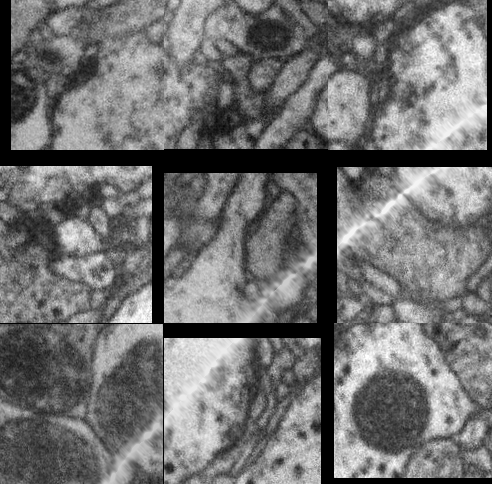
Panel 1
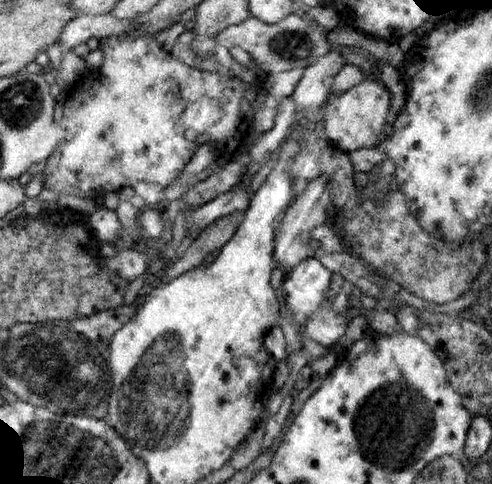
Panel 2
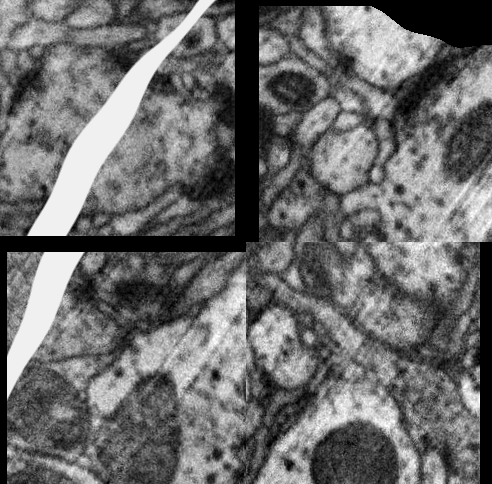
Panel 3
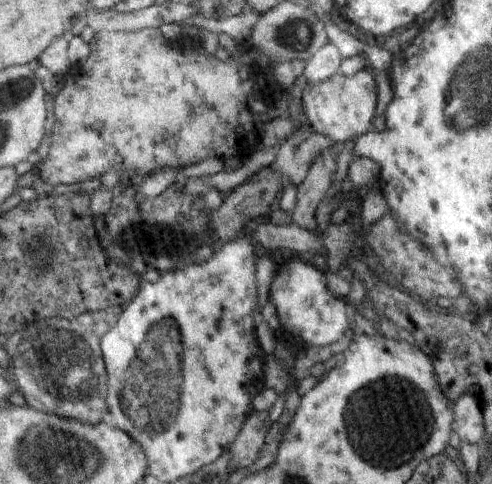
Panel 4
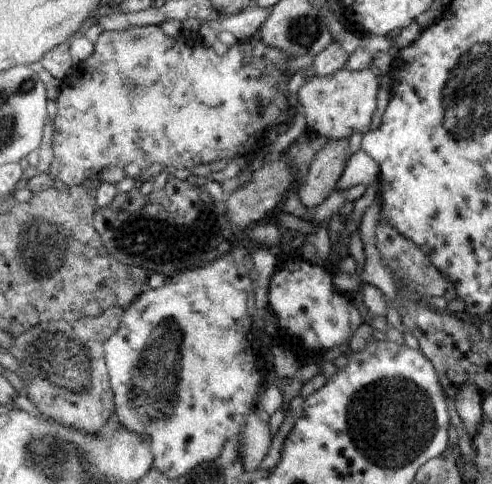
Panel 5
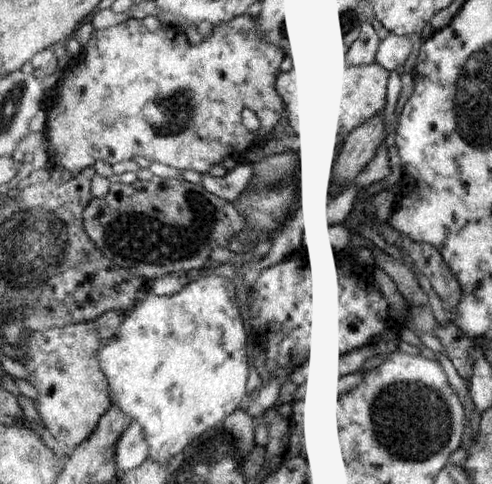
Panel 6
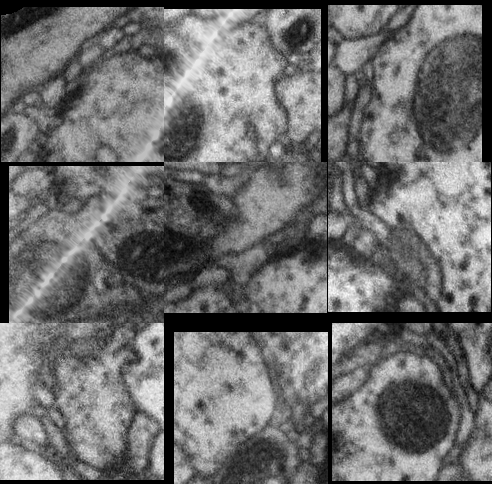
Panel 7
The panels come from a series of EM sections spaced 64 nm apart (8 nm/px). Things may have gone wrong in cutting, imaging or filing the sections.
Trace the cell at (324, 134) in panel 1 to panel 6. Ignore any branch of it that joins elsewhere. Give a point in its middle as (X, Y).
(353, 94)

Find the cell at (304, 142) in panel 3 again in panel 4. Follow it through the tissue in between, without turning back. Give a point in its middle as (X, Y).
(325, 64)

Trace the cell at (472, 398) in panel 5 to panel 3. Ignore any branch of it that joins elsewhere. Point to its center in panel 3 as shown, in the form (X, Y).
(436, 472)

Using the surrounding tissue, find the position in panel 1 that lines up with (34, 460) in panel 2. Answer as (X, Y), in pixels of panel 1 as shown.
(17, 461)

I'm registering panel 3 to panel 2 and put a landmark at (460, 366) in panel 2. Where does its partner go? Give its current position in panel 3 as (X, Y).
(417, 409)

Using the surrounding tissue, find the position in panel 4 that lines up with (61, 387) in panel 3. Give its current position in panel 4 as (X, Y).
(76, 342)

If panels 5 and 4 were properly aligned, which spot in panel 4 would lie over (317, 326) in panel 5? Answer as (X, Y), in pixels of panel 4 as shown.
(317, 326)

